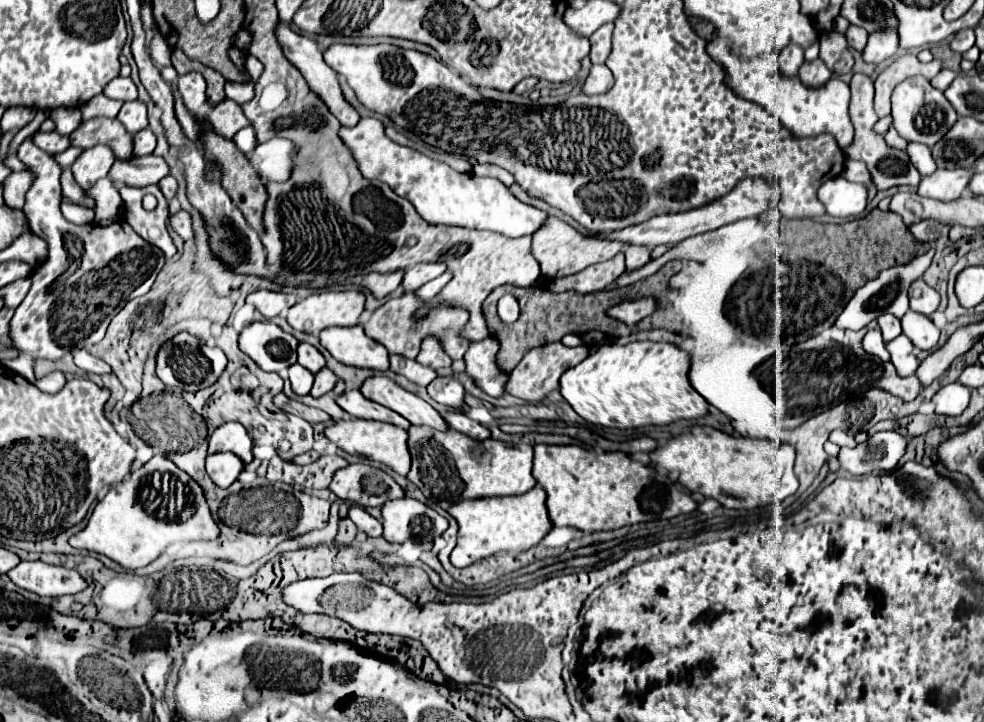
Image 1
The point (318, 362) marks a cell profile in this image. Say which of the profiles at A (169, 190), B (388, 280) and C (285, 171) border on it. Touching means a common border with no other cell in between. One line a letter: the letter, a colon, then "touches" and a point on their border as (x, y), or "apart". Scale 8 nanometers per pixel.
A: apart
B: apart
C: apart

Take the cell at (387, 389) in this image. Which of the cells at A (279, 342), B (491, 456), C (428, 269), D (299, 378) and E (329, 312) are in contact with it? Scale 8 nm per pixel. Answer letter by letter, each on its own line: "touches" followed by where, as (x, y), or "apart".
A: apart
B: touches (431, 427)
C: apart
D: apart
E: apart

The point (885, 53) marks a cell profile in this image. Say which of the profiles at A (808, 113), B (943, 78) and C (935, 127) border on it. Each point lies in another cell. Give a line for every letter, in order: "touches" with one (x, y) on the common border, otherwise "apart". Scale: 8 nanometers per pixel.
A: apart
B: apart
C: apart

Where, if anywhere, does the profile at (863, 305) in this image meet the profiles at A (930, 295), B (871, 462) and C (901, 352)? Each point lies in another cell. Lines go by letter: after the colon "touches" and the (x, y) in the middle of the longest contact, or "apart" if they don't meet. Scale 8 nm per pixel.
A: touches (908, 289)
B: apart
C: apart

